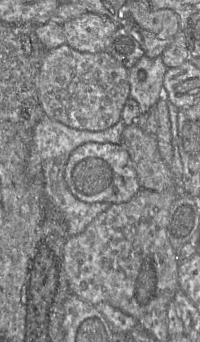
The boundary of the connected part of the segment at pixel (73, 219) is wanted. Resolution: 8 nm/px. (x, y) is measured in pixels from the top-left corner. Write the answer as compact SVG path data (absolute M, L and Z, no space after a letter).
M46 114L36 124L26 165L27 174L31 179L40 179L43 182L46 200L62 213L69 237L82 233L93 219L112 204L109 202L87 203L79 200L70 191L65 181L65 168L71 153L88 142L120 144L125 126L124 121L120 119L116 124L102 131L79 130L54 120Z

